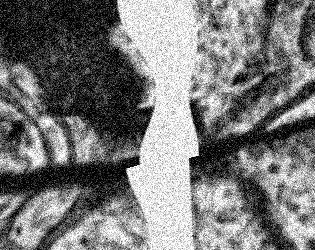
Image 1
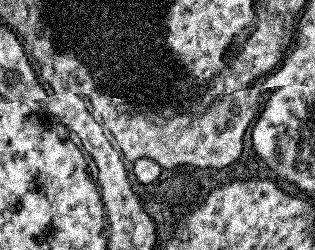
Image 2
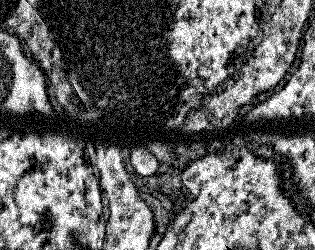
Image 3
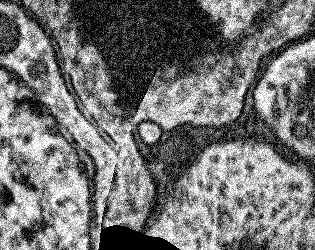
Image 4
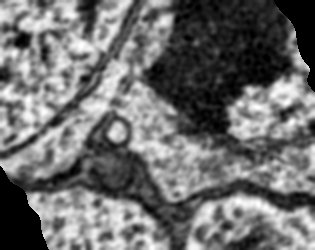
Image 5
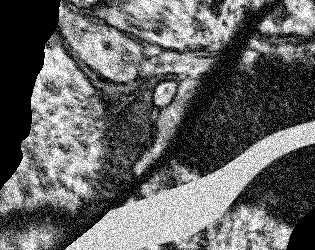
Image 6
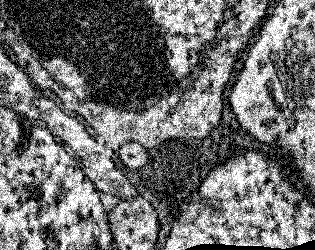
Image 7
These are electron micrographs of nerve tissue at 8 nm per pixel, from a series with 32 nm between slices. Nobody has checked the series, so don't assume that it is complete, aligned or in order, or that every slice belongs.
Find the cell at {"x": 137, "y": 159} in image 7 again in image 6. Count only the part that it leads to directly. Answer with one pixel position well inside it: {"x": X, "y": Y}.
{"x": 162, "y": 93}

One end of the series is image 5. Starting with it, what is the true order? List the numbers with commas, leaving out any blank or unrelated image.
5, 4, 2, 3, 6, 7, 1

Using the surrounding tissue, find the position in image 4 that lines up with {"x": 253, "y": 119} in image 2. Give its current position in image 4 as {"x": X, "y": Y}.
{"x": 255, "y": 81}

